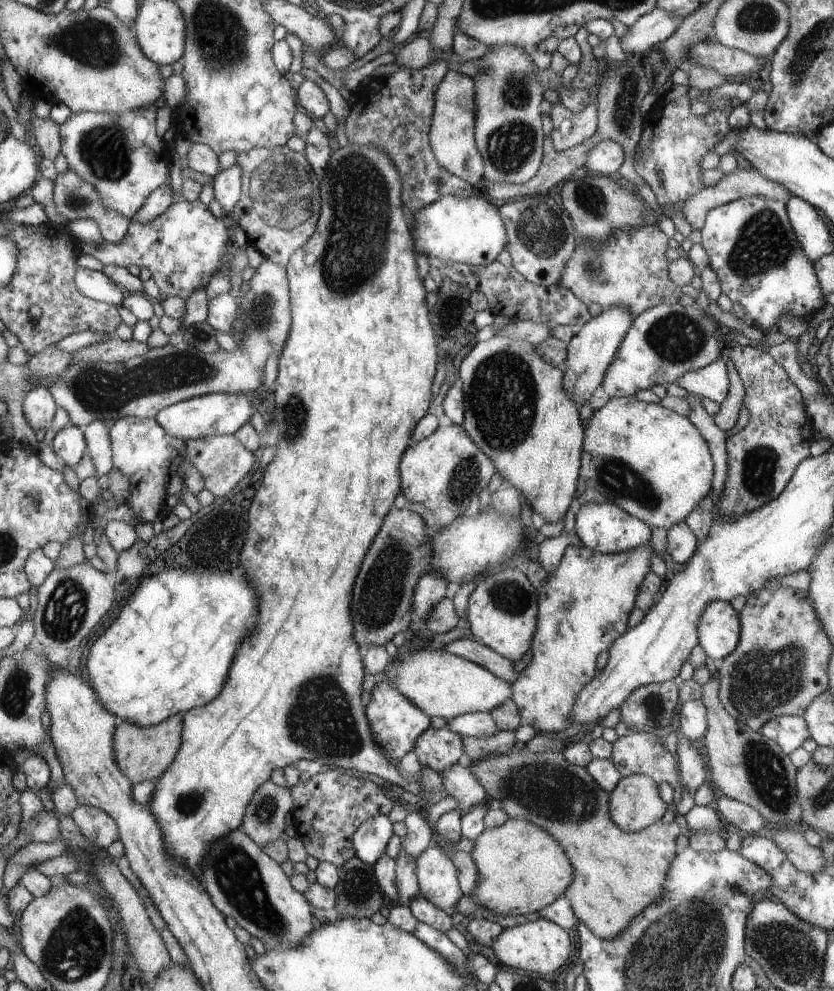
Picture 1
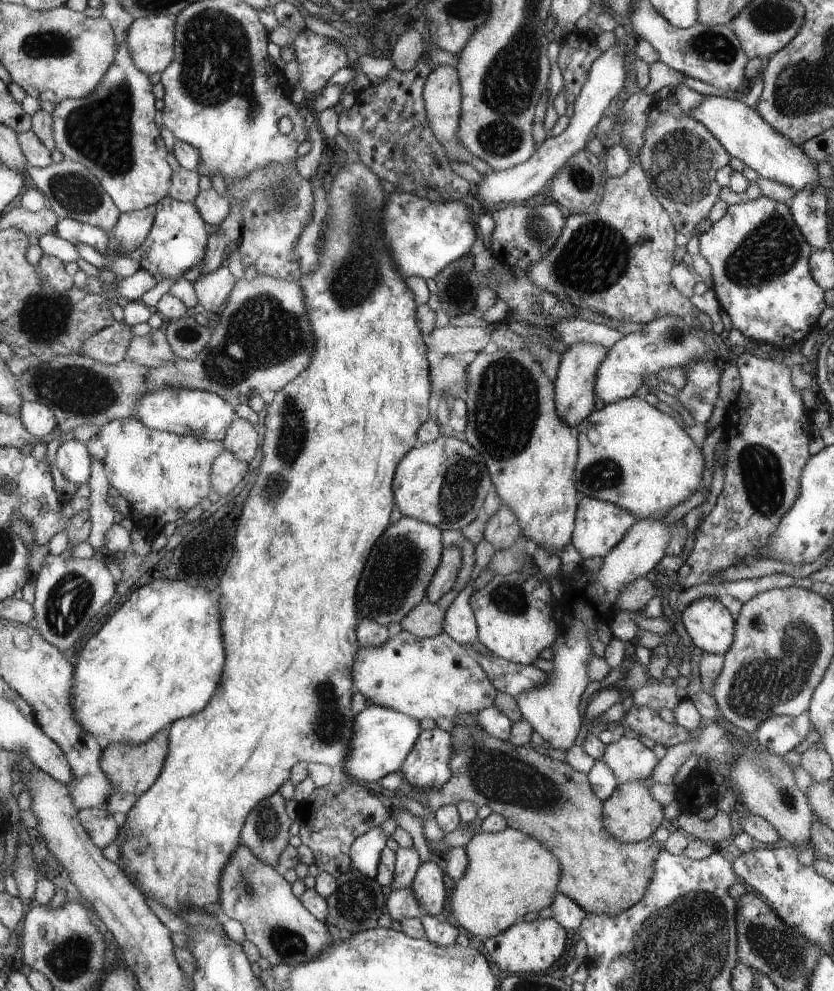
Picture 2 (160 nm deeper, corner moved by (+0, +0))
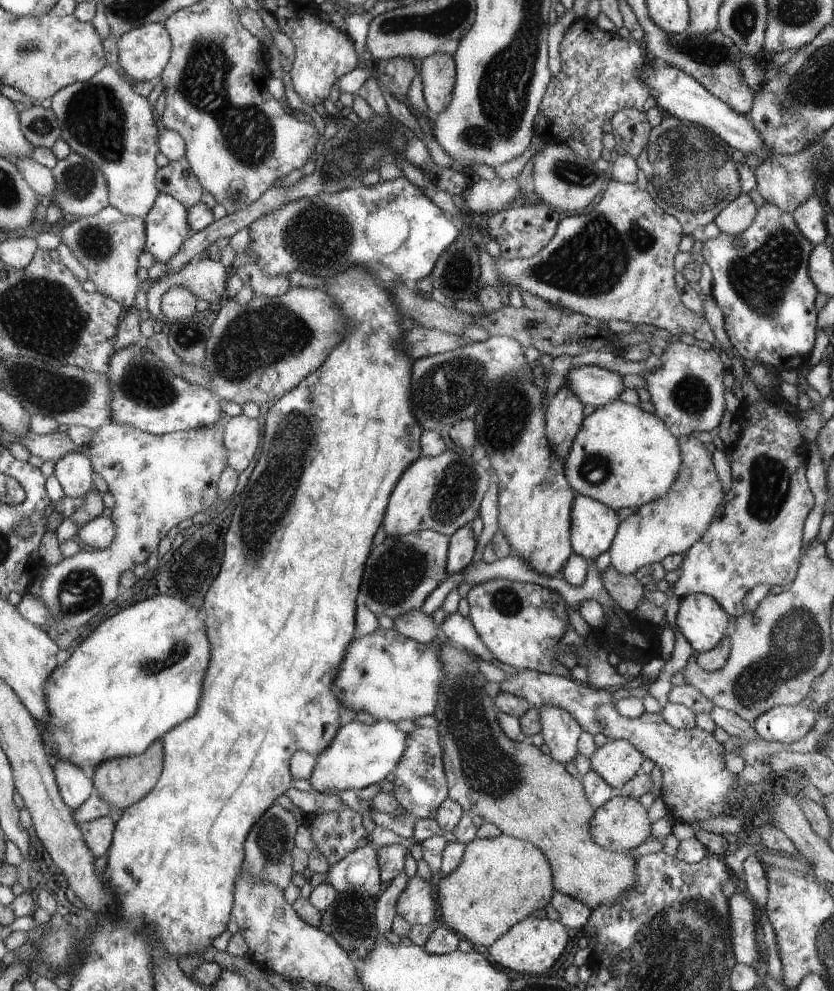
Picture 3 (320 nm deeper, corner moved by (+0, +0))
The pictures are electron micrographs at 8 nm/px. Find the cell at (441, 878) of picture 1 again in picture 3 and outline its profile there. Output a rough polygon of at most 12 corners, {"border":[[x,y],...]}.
{"border":[[416,874],[397,896],[397,914],[428,925],[438,905]]}

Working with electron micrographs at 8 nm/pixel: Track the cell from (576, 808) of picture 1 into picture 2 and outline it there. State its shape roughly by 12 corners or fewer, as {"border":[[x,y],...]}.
{"border":[[456,715],[430,807],[488,806],[561,861],[558,892],[615,915],[664,847],[611,837],[589,775]]}

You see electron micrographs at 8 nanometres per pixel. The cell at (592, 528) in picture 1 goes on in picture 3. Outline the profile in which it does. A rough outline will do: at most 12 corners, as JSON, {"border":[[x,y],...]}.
{"border":[[585,495],[572,510],[573,552],[594,561],[609,550],[617,511]]}

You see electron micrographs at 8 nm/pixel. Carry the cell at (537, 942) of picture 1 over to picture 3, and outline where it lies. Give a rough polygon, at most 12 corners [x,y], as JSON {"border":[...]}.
{"border":[[531,916],[487,949],[490,960],[544,975],[566,950],[560,921]]}

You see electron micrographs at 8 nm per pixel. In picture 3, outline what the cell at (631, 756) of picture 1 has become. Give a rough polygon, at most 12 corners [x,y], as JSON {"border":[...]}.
{"border":[[609,740],[590,758],[616,792],[645,758],[627,740]]}

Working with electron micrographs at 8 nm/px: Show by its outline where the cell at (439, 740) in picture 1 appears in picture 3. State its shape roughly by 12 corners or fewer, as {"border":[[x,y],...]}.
{"border":[[416,727],[390,793],[406,813],[436,818],[449,798],[444,744]]}

